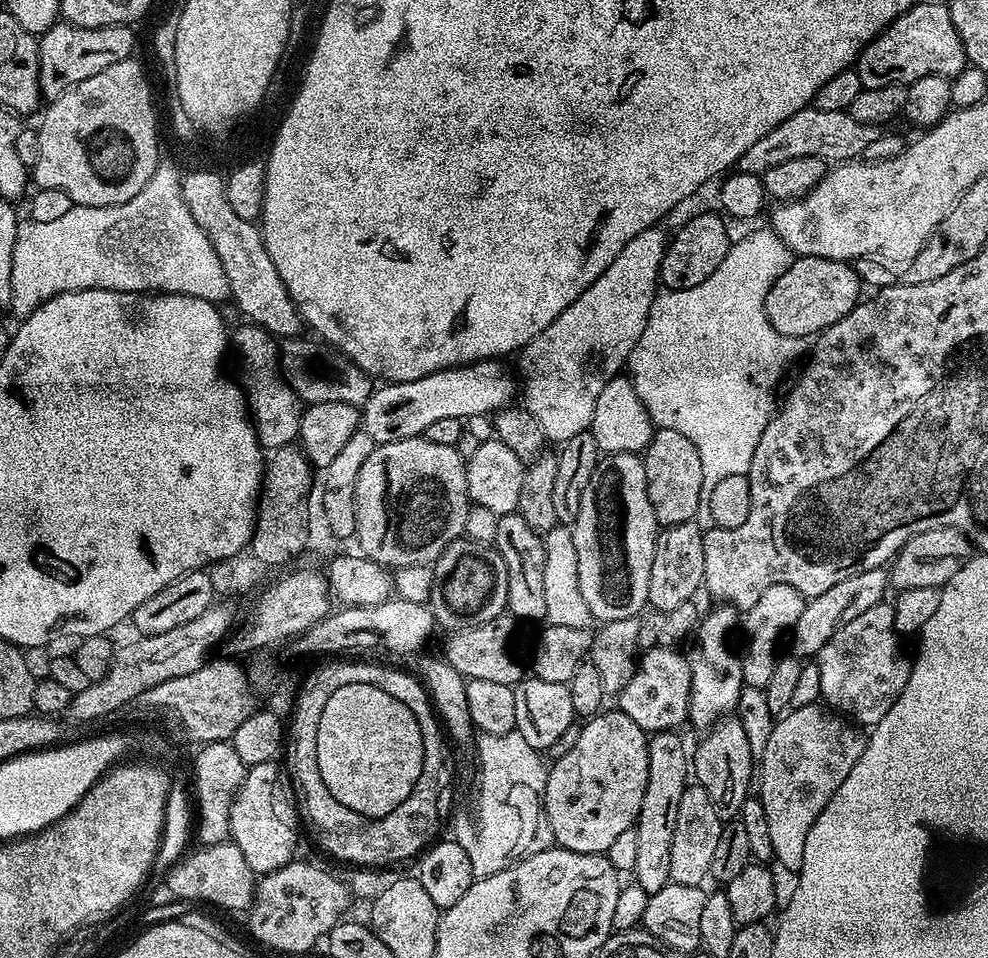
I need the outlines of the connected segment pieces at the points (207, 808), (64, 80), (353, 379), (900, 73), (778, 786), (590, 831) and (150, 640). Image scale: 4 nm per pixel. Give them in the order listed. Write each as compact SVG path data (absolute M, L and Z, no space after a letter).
M215 740L199 749L192 764L190 792L194 797L194 836L201 845L223 844L232 835L230 810L244 781L246 765L238 758L238 750L227 740Z
M57 22L50 30L39 37L38 43L38 78L40 95L45 101L57 100L66 90L73 88L86 78L94 78L106 66L122 62L133 55L132 47L136 44L133 29L127 24L102 26L101 28L83 28L67 22Z
M284 338L279 341L280 370L289 388L305 405L321 404L322 402L346 402L350 406L363 409L374 391L373 377L362 371L346 354L342 354L323 342L304 340L305 338Z
M917 2L909 12L882 29L865 48L860 49L854 67L864 88L877 88L895 84L907 86L927 76L951 78L962 74L969 62L962 38L958 38L958 30L954 30L948 4Z
M819 703L792 708L777 720L780 721L769 730L764 740L764 749L758 752L758 798L766 809L766 822L770 826L770 838L766 844L772 847L776 855L775 863L786 866L786 870L799 872L802 858L806 855L806 837L810 834L810 826L818 822L818 814L822 814L830 798L834 798L838 786L846 782L846 774L854 770L854 762L862 758L866 736L855 723Z
M619 710L601 711L599 716L593 716L582 727L578 737L578 742L566 754L562 754L560 760L555 761L548 768L548 781L546 782L546 790L544 791L544 812L548 815L550 822L550 830L552 831L552 839L557 845L566 850L574 850L578 854L601 854L607 853L610 846L614 846L614 841L621 836L622 830L633 827L635 825L638 814L642 810L642 794L646 794L646 778L648 777L648 741L649 733L643 732L631 718L626 718L626 714Z
M213 602L194 622L166 630L166 634L140 636L129 644L119 645L110 662L110 670L100 680L93 680L86 690L75 693L68 703L67 719L100 720L119 708L131 705L146 690L166 682L170 678L182 678L182 674L194 674L209 659L212 647L219 645L229 635L232 624L232 608L228 604Z

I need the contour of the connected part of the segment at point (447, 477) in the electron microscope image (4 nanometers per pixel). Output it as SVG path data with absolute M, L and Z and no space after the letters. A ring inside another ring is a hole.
M423 435L407 437L405 440L392 441L389 444L377 444L366 462L362 465L362 470L358 470L358 482L356 483L356 534L355 539L360 540L359 551L367 559L378 562L388 570L405 568L406 566L422 566L423 564L432 566L444 551L449 548L454 541L464 536L464 527L468 517L470 501L468 499L468 487L466 486L466 461L460 457L458 450L450 446L438 446L438 442L430 442L424 439Z

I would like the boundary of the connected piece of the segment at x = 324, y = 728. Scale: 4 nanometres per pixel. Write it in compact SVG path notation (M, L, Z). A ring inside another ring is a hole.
M366 685L343 686L330 696L318 725L318 770L322 772L330 794L357 817L379 818L402 806L402 802L410 798L410 792L422 774L422 762L423 746L418 722L397 699Z

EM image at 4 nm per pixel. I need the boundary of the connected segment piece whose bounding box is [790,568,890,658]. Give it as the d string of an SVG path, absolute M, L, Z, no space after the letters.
M875 568L854 574L846 578L846 582L838 582L838 586L830 586L826 594L811 597L802 610L802 618L798 618L795 628L791 629L791 651L800 658L815 657L817 652L826 646L826 642L846 622L854 622L858 614L870 610L870 606L881 603L885 599L884 591L889 591L889 573L884 568Z

